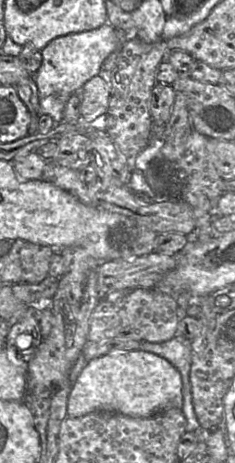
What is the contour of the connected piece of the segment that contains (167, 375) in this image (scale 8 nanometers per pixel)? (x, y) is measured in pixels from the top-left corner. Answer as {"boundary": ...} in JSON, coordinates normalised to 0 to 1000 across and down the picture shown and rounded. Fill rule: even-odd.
{"boundary":[[[609,756],[472,758],[383,778],[306,832],[285,866],[285,901],[328,903],[438,888],[549,901],[634,901],[668,890],[779,879],[774,819],[762,801],[702,773]]]}

